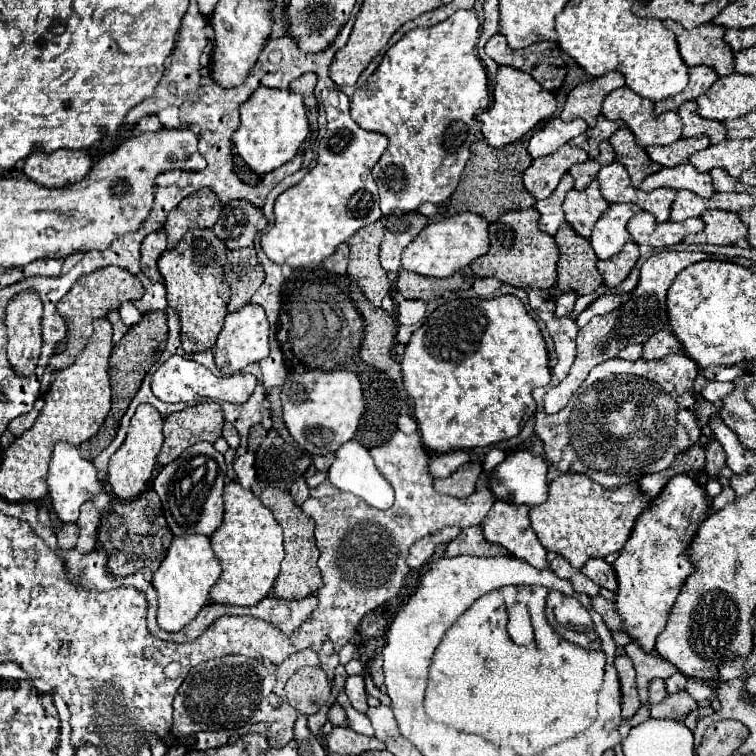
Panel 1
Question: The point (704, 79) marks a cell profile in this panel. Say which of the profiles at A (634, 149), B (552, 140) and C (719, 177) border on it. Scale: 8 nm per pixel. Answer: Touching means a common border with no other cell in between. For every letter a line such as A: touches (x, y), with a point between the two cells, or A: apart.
A: apart
B: apart
C: apart

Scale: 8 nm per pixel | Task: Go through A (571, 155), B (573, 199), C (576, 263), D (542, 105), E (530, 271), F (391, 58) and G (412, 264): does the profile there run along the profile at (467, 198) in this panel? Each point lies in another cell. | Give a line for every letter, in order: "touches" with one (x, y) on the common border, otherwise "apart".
A: touches (525, 185)
B: apart
C: apart
D: touches (500, 146)
E: touches (511, 210)
F: touches (464, 167)
G: touches (477, 214)

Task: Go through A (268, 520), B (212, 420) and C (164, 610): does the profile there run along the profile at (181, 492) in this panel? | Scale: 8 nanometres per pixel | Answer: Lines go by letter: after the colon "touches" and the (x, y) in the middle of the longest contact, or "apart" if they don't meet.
A: touches (223, 511)
B: touches (187, 449)
C: touches (193, 533)

